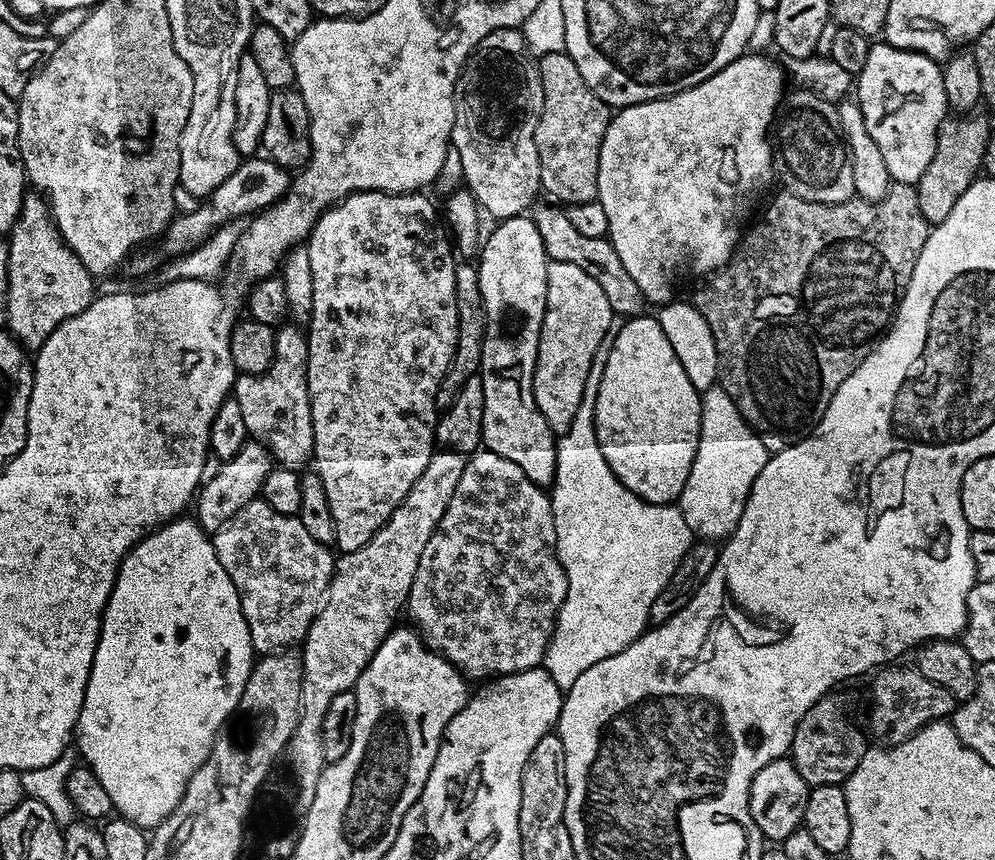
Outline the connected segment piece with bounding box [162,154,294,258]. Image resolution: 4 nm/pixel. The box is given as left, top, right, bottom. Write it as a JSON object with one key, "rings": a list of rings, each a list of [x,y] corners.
{"rings":[[[257,154],[251,158],[241,159],[234,174],[230,174],[230,178],[222,182],[222,186],[212,191],[212,195],[201,203],[204,204],[201,208],[196,208],[185,216],[177,215],[165,228],[162,243],[169,252],[169,257],[183,256],[184,253],[192,251],[225,224],[239,221],[241,219],[239,216],[246,218],[251,214],[263,212],[271,204],[276,204],[284,198],[293,179],[293,173],[289,169],[278,166],[263,155]]]}

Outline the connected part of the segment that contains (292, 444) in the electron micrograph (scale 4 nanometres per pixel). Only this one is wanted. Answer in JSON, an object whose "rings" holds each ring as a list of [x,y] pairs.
{"rings":[[[285,322],[276,328],[274,358],[270,366],[257,376],[237,375],[234,385],[234,399],[242,409],[242,419],[246,422],[249,437],[255,443],[264,445],[273,461],[281,468],[303,469],[304,463],[312,460],[314,450],[314,422],[312,421],[312,403],[308,389],[308,338],[303,327]]]}

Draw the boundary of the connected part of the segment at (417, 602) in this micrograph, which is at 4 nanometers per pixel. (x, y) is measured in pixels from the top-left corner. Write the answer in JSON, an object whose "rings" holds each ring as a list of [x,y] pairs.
{"rings":[[[487,450],[477,451],[465,463],[462,478],[454,490],[454,498],[450,498],[450,506],[446,506],[442,522],[438,522],[434,534],[430,534],[430,542],[426,542],[426,550],[422,550],[422,558],[418,558],[418,570],[408,591],[406,613],[408,612],[409,618],[413,620],[411,623],[422,633],[424,643],[441,656],[445,656],[465,677],[472,680],[495,678],[539,667],[543,663],[546,646],[556,625],[556,615],[566,598],[567,589],[566,574],[562,570],[560,559],[556,557],[556,531],[551,495],[541,485],[530,482],[530,478],[526,478],[526,474],[522,474],[521,468],[514,466],[514,462],[506,462],[506,458]]]}

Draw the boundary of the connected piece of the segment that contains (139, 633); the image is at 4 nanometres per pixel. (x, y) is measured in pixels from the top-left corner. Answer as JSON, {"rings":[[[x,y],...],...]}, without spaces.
{"rings":[[[184,519],[171,520],[170,523],[162,524],[159,528],[149,532],[147,536],[143,536],[125,554],[123,562],[120,563],[116,585],[106,602],[104,615],[100,617],[98,646],[94,650],[94,662],[86,686],[86,698],[82,702],[82,710],[78,714],[74,733],[74,744],[80,747],[80,752],[84,755],[83,763],[91,768],[98,782],[102,782],[102,790],[110,794],[113,809],[123,819],[134,822],[134,826],[145,830],[155,830],[178,806],[178,802],[182,802],[182,794],[190,778],[194,778],[198,766],[206,762],[212,749],[212,743],[216,741],[220,729],[231,721],[232,714],[236,711],[238,702],[246,690],[246,682],[250,678],[254,663],[250,626],[246,626],[238,590],[230,574],[222,570],[222,562],[218,562],[218,554],[212,545],[212,536],[205,532],[195,519]]]}

